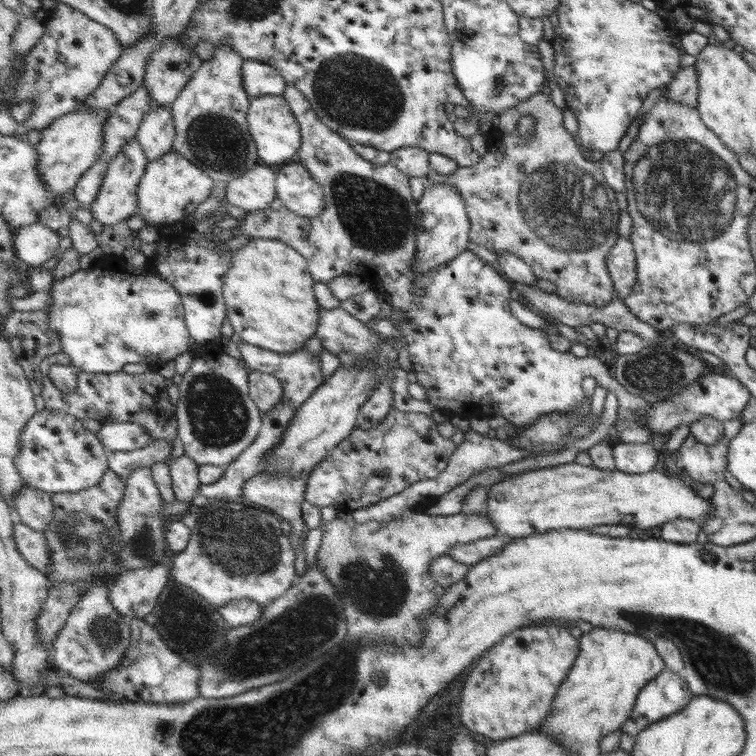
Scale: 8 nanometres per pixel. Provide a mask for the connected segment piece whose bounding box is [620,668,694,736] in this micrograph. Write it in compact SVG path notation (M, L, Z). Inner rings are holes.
M664 668L638 690L634 705L620 730L635 736L648 724L677 712L693 697L681 675Z

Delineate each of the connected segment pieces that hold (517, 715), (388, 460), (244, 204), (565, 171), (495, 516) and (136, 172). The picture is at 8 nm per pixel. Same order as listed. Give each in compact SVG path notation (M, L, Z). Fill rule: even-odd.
M571 624L535 625L533 630L523 628L517 634L505 637L505 642L493 646L479 666L466 678L460 698L460 720L470 731L482 734L490 742L513 738L538 730L538 726L548 720L552 704L559 692L561 681L572 668L579 652L577 634L569 634Z
M394 408L378 428L364 430L355 427L355 431L338 445L343 456L329 455L310 472L304 492L305 500L321 507L333 506L341 515L349 517L352 510L367 508L391 498L420 480L437 478L447 468L457 447L453 440L440 434L438 426L432 415L403 412Z
M264 163L224 183L223 187L226 188L227 202L247 214L268 209L278 197L276 170Z
M544 91L520 102L515 108L497 114L496 122L494 128L485 134L488 149L479 165L460 167L447 176L431 171L425 178L426 183L446 182L456 188L468 207L472 222L471 242L494 253L507 251L516 254L531 266L538 278L554 283L563 300L597 307L619 299L607 267L607 250L612 248L613 240L605 240L609 232L615 232L615 198L611 187L601 176L599 164L585 160L571 135L563 128L561 108L557 108ZM529 116L532 117L531 122L535 122L535 131L526 137L519 133L528 130Z
M573 461L555 467L523 471L493 484L487 514L498 533L513 539L541 534L559 528L589 528L599 524L637 524L647 530L676 518L688 518L700 525L710 514L709 502L693 490L688 479L672 477L652 469L643 474L601 470Z
M136 138L130 140L124 146L122 153L117 154L117 157L109 163L109 170L104 178L104 184L101 185L99 196L89 208L93 214L94 225L97 228L105 228L107 225L121 223L138 214L138 188L149 164L147 154L145 154L141 143Z

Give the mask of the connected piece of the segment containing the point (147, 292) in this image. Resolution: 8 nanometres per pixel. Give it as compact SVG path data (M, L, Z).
M115 256L104 257L98 263L88 267L88 269L80 269L79 271L74 272L71 276L54 279L49 292L53 299L53 303L51 303L48 311L49 326L51 330L54 330L60 336L62 351L67 353L71 360L71 365L69 366L53 364L53 366L49 368L49 378L51 378L51 383L55 384L63 394L75 392L78 387L77 375L81 372L89 372L92 374L119 373L122 372L125 364L139 364L139 362L145 362L148 366L156 368L163 363L174 361L177 356L181 356L181 354L185 354L185 352L191 350L189 346L191 346L192 334L190 333L188 324L185 320L186 310L184 309L184 301L180 295L181 292L163 277L155 276L152 269L148 266L144 268L135 268L128 260Z

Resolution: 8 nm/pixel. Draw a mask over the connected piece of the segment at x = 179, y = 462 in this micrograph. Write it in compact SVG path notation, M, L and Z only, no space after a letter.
M186 453L174 459L170 465L176 498L183 503L191 503L202 485L200 465Z

